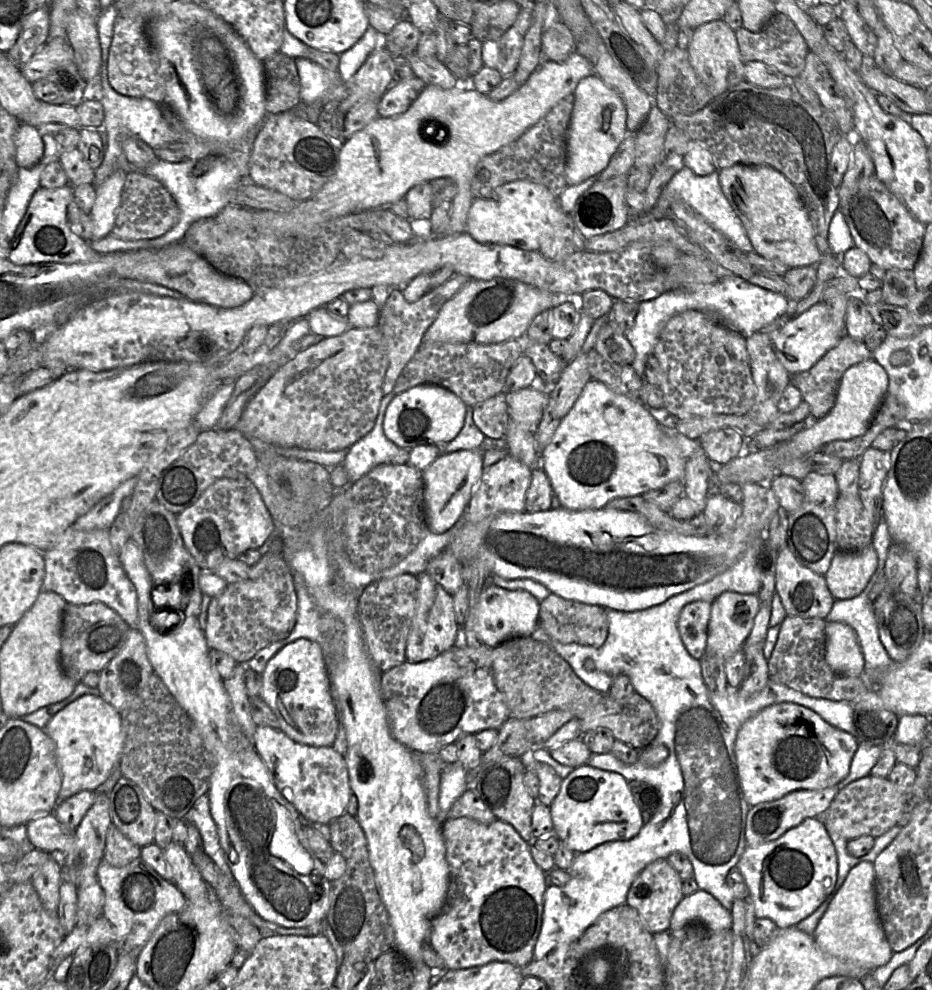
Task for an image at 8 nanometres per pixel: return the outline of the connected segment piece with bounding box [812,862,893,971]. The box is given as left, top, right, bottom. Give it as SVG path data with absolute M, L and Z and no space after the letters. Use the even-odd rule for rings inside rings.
M861 862L849 871L812 936L824 952L870 971L884 966L891 959L893 951L876 909L873 863Z

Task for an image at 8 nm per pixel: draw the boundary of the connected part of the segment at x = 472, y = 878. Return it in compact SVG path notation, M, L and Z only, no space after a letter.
M448 818L442 825L450 882L443 910L433 919L427 943L443 959L446 970L467 969L490 962L506 962L523 969L533 960L541 931L545 872L534 862L530 845L509 823L483 824L470 818Z

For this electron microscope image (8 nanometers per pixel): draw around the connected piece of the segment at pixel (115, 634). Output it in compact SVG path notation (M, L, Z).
M101 602L75 605L67 603L61 627L60 666L66 676L81 683L88 672L100 673L118 654L127 640L130 626L112 608Z

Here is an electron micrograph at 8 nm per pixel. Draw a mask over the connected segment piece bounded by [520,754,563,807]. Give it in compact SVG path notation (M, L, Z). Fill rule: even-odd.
M529 754L520 757L527 771L533 771L537 774L540 787L536 799L537 803L550 807L558 795L563 779L556 771L546 763L534 760Z

